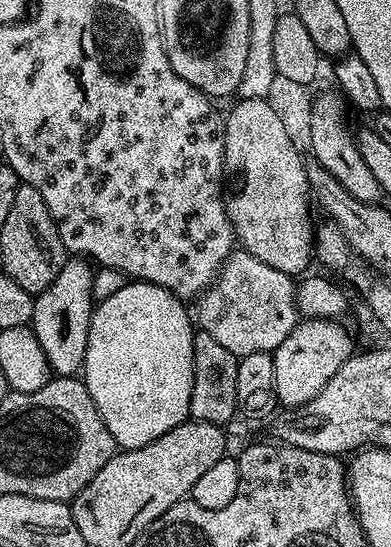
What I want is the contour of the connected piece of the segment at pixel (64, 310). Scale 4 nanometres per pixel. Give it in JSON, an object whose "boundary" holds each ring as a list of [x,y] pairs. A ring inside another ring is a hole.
{"boundary":[[[66,258],[63,269],[59,269],[59,277],[33,300],[31,326],[54,376],[73,377],[84,368],[89,322],[95,306],[92,269],[84,258]]]}

